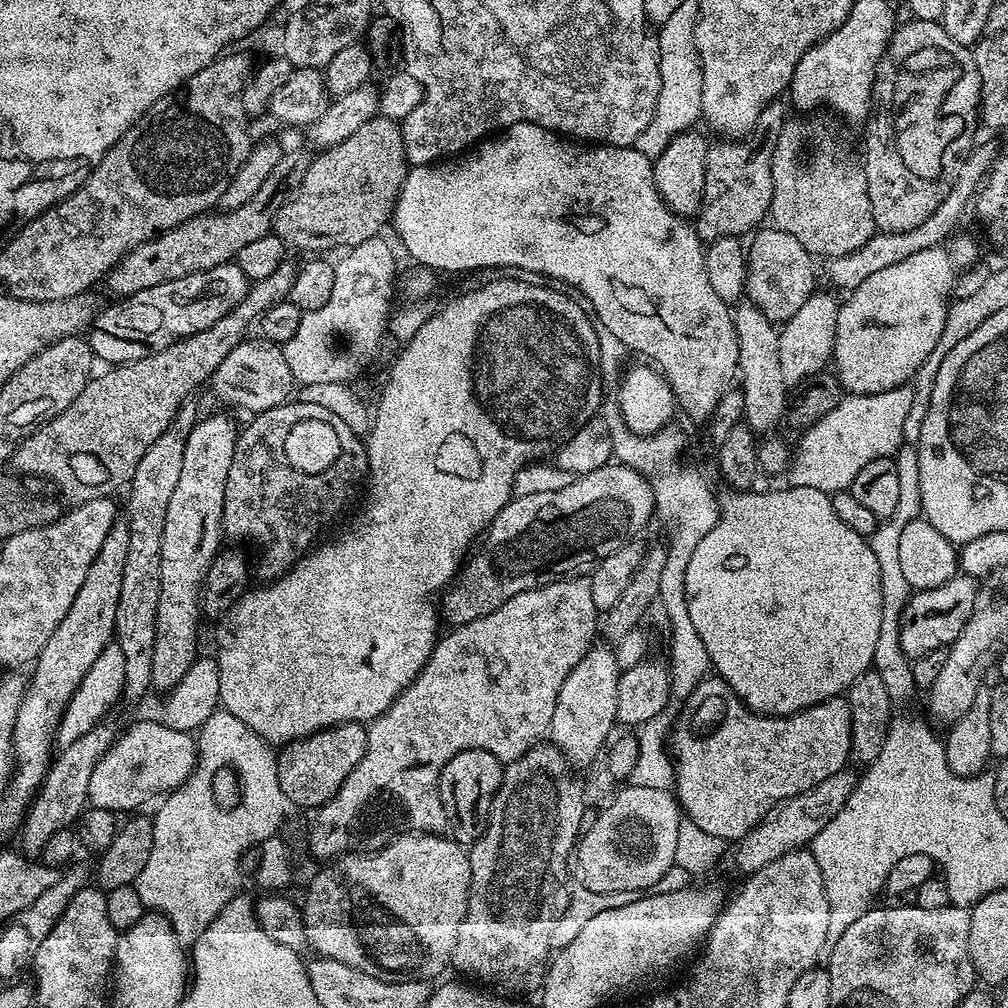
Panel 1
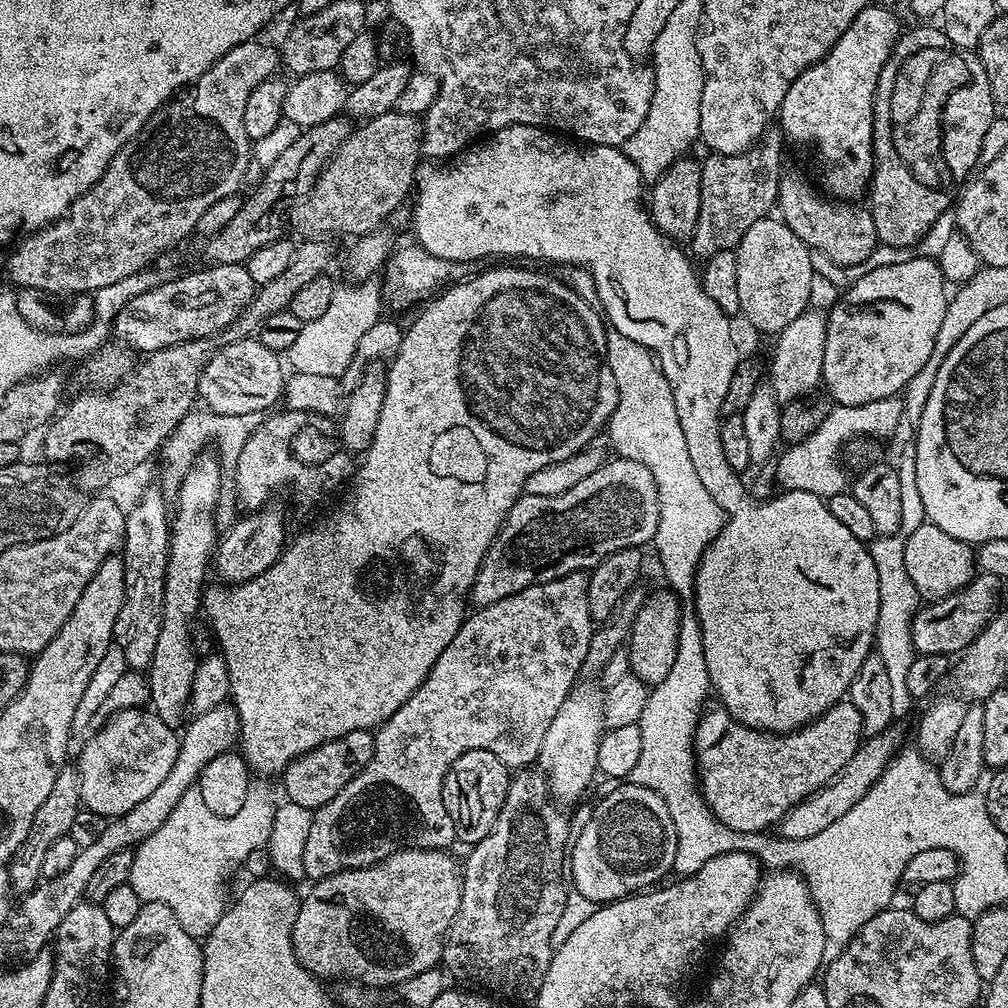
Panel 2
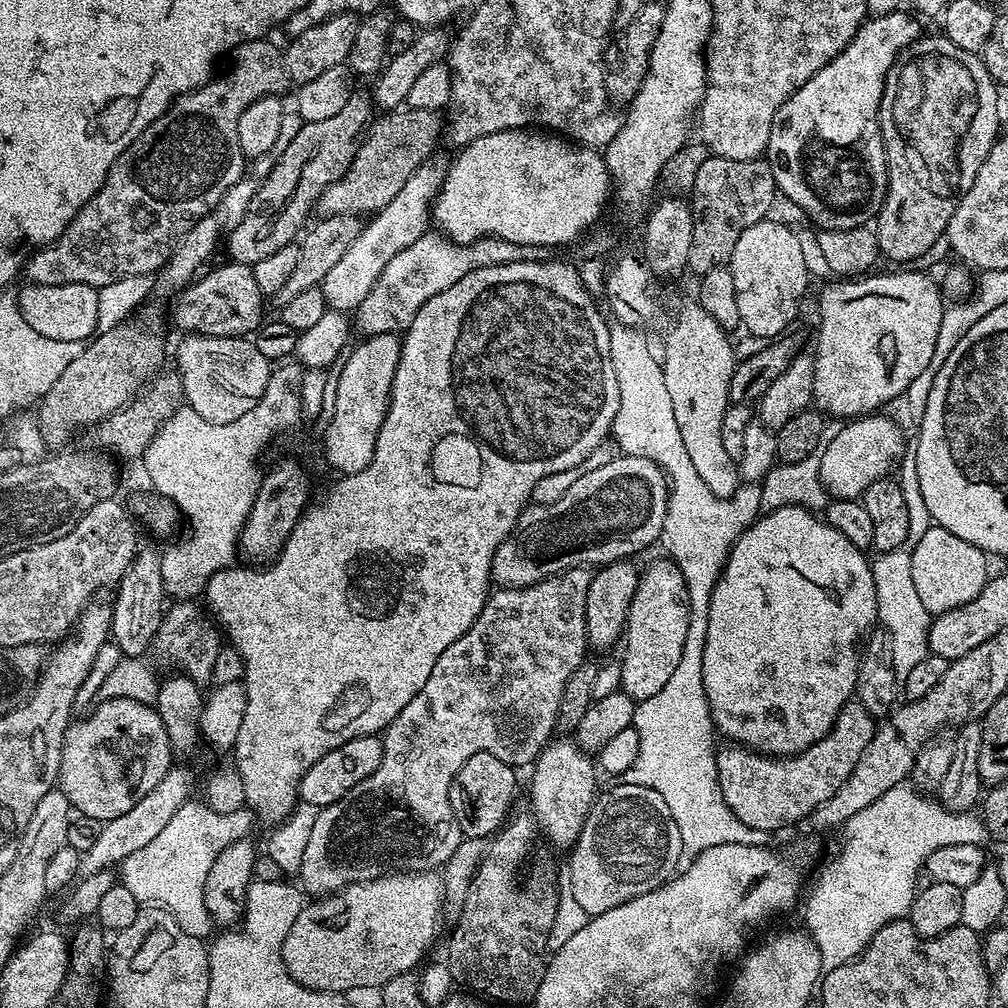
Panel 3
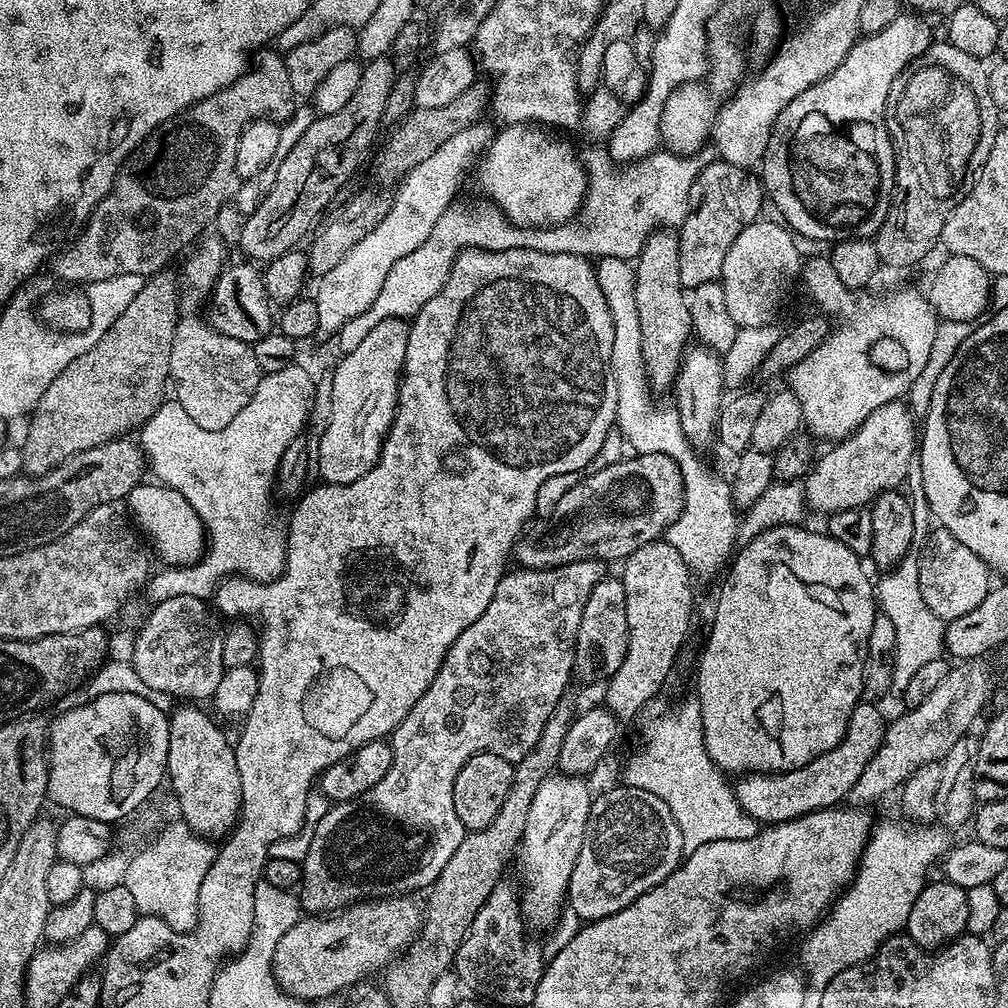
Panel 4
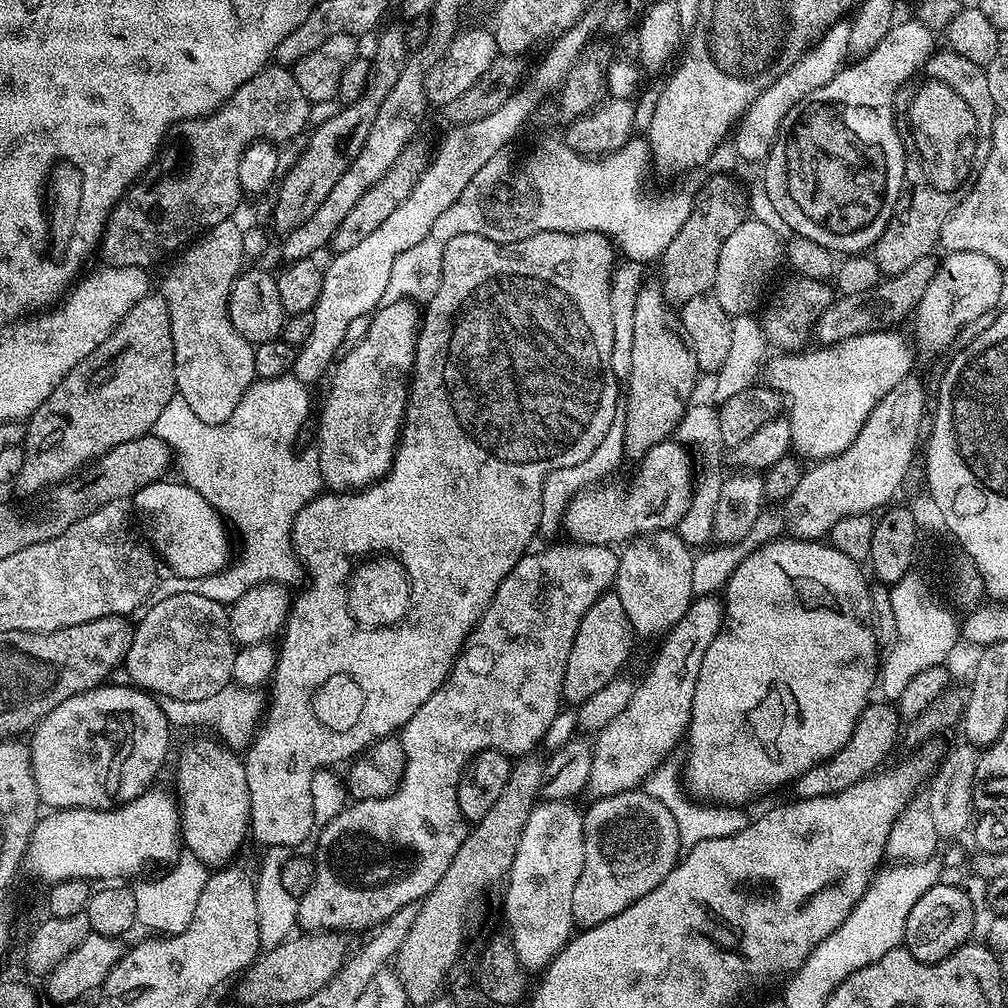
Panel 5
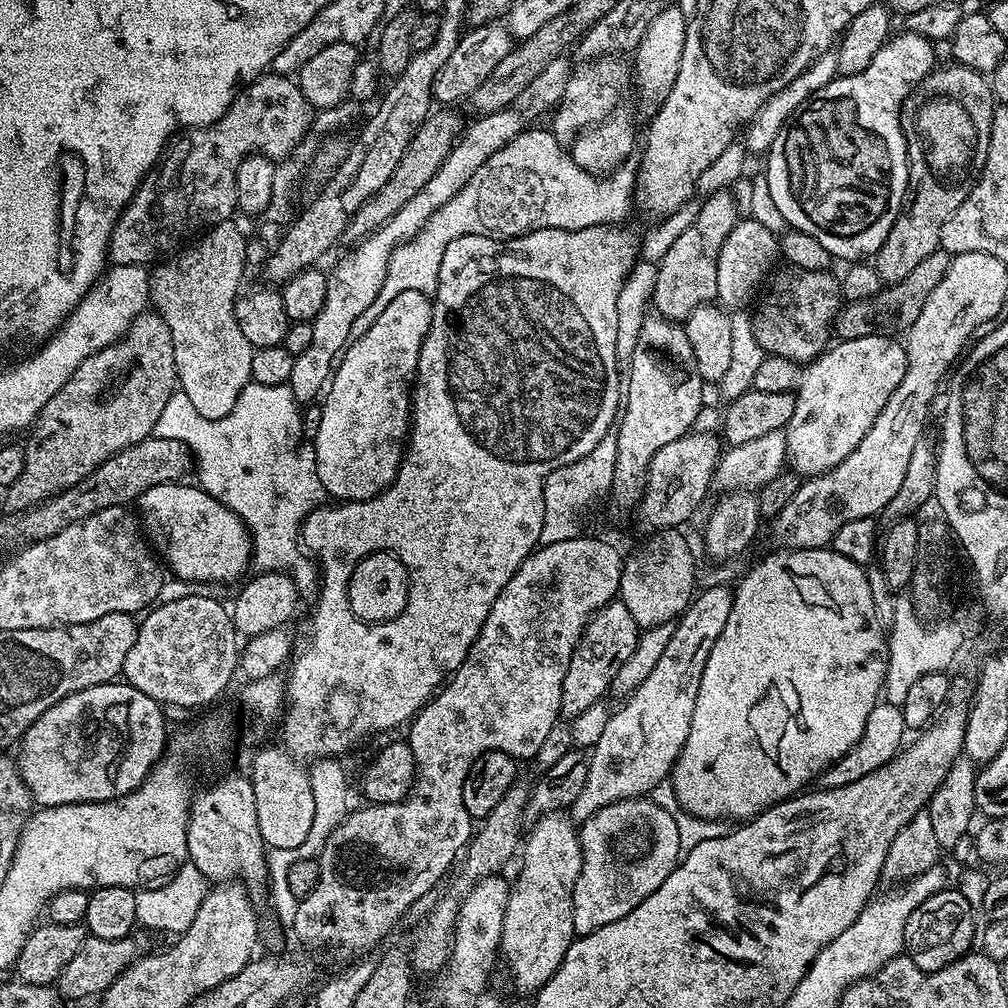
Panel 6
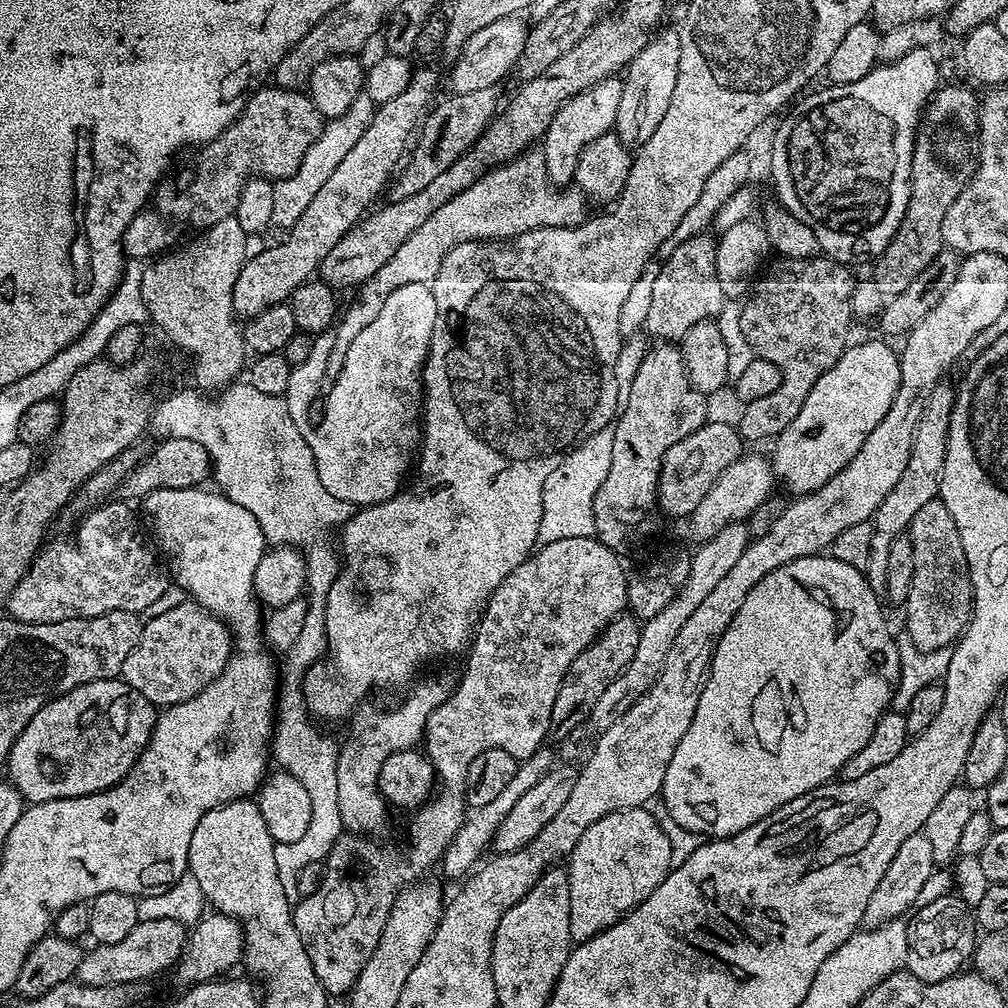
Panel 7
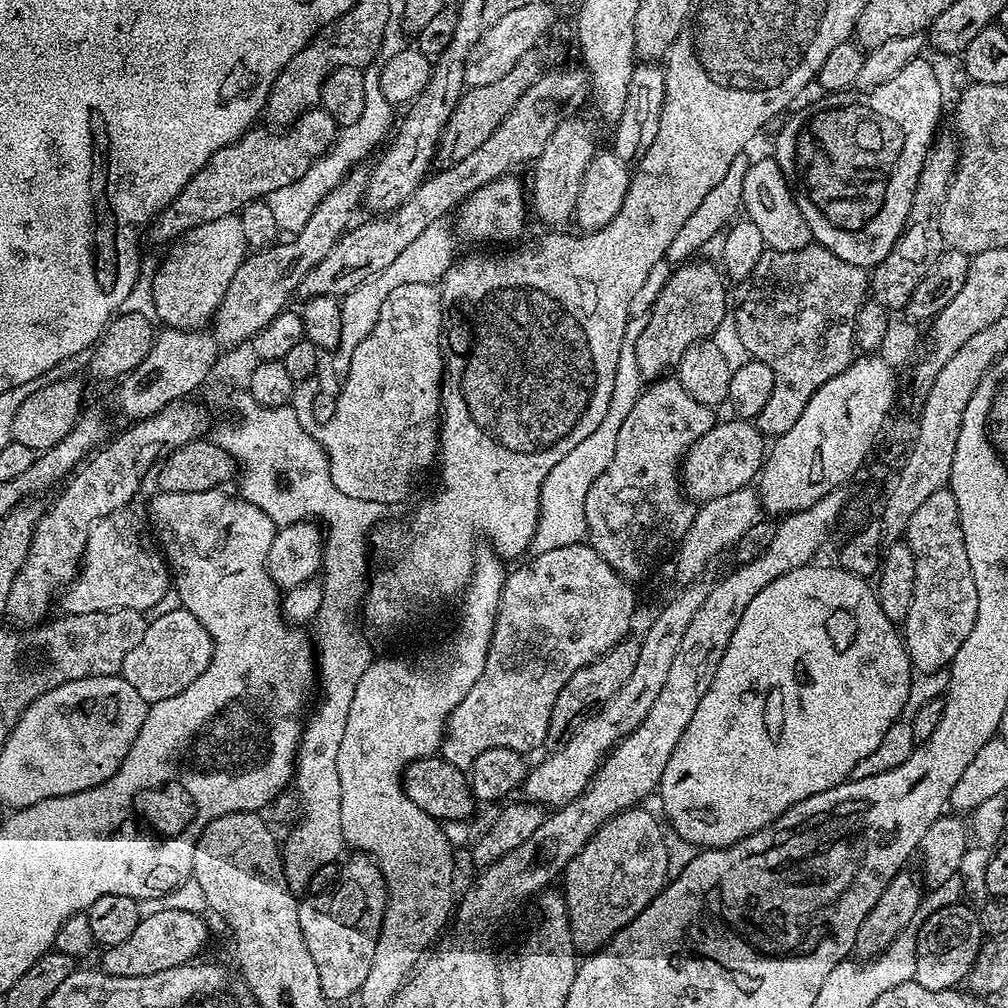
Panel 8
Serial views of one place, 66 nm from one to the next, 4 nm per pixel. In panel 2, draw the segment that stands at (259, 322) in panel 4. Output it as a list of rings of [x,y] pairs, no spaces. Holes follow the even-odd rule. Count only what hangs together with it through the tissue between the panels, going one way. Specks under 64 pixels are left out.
[[[212,264],[204,267],[208,268],[202,269],[201,272],[192,272],[189,276],[182,277],[181,280],[170,278],[165,284],[158,285],[150,292],[138,294],[130,302],[126,302],[126,306],[122,306],[122,310],[112,321],[111,331],[114,336],[116,332],[117,338],[121,340],[117,341],[133,353],[136,351],[140,352],[139,354],[147,354],[157,352],[160,348],[184,344],[188,340],[207,340],[219,337],[220,332],[226,330],[226,326],[230,326],[230,322],[234,322],[234,318],[238,318],[242,310],[246,310],[258,285],[250,278],[245,265]]]

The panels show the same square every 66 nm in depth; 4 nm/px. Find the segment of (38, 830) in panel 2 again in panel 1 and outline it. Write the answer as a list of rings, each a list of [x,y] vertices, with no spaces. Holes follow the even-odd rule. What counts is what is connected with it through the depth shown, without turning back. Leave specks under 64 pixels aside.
[[[101,722],[88,734],[82,735],[78,741],[59,749],[48,773],[44,775],[44,782],[40,785],[39,792],[29,804],[23,825],[19,829],[18,848],[23,855],[29,858],[39,857],[53,834],[58,834],[58,830],[77,823],[81,812],[88,804],[90,774],[94,772],[96,761],[102,759],[111,744],[115,744],[117,735],[117,729],[112,729],[108,722]]]

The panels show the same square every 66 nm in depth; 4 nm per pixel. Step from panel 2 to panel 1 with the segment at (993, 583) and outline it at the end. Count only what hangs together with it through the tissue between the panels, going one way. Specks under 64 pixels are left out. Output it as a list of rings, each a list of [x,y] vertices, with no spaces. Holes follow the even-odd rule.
[[[957,574],[950,582],[937,588],[913,591],[904,608],[900,611],[900,626],[898,629],[898,643],[901,652],[909,661],[917,660],[922,654],[930,650],[947,648],[955,642],[958,634],[966,626],[976,601],[977,581],[973,577]]]

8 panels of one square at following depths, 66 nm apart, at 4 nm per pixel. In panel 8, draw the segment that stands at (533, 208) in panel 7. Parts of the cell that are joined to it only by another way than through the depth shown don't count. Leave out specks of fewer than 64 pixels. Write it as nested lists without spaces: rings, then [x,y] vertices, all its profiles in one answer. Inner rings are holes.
[[[441,222],[434,226],[426,226],[426,230],[422,230],[422,234],[418,234],[418,238],[414,238],[414,242],[410,242],[410,246],[406,246],[406,250],[402,250],[402,254],[398,254],[398,258],[394,258],[394,262],[390,262],[386,270],[382,270],[382,274],[362,282],[362,286],[350,290],[340,300],[342,335],[339,340],[343,355],[351,355],[358,342],[366,338],[370,330],[374,330],[378,314],[382,310],[382,302],[386,294],[390,294],[390,290],[398,290],[398,286],[406,286],[410,282],[439,285],[443,280],[446,270],[454,262],[453,257],[448,257],[452,252],[454,232],[446,225],[447,223]]]

